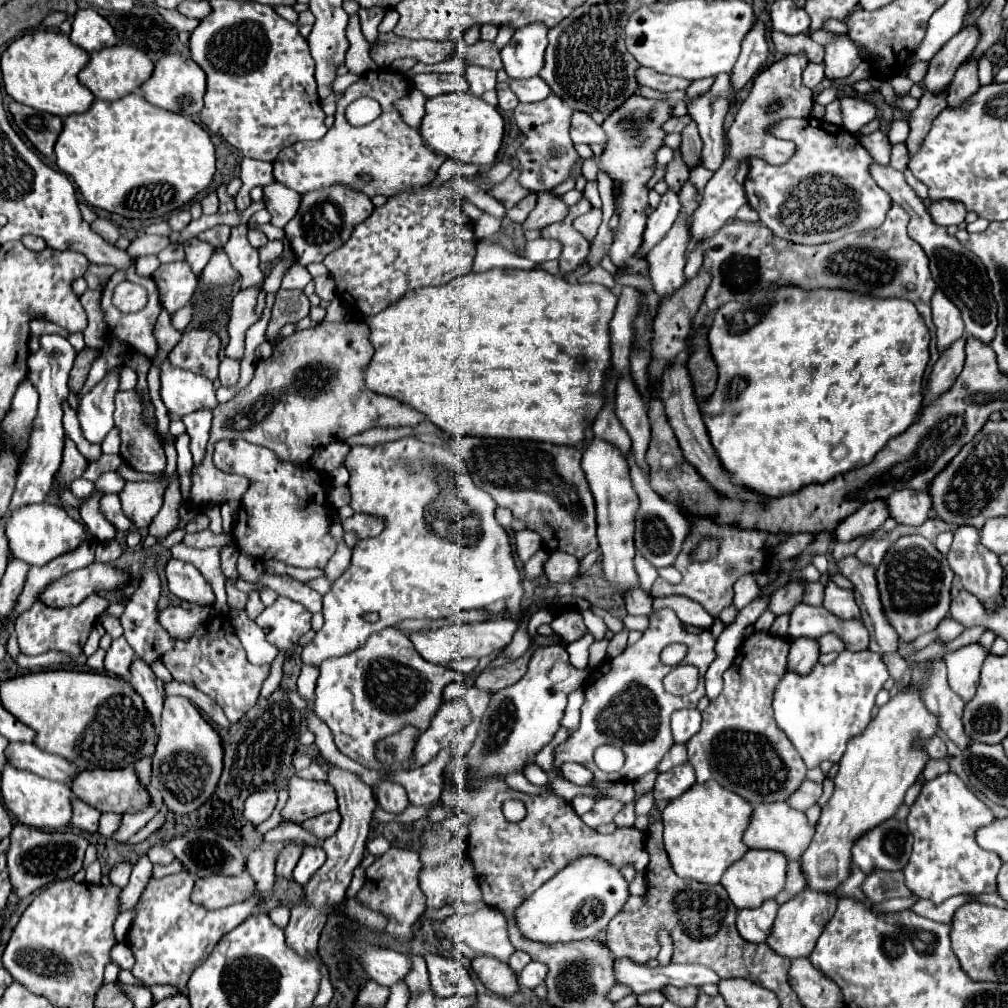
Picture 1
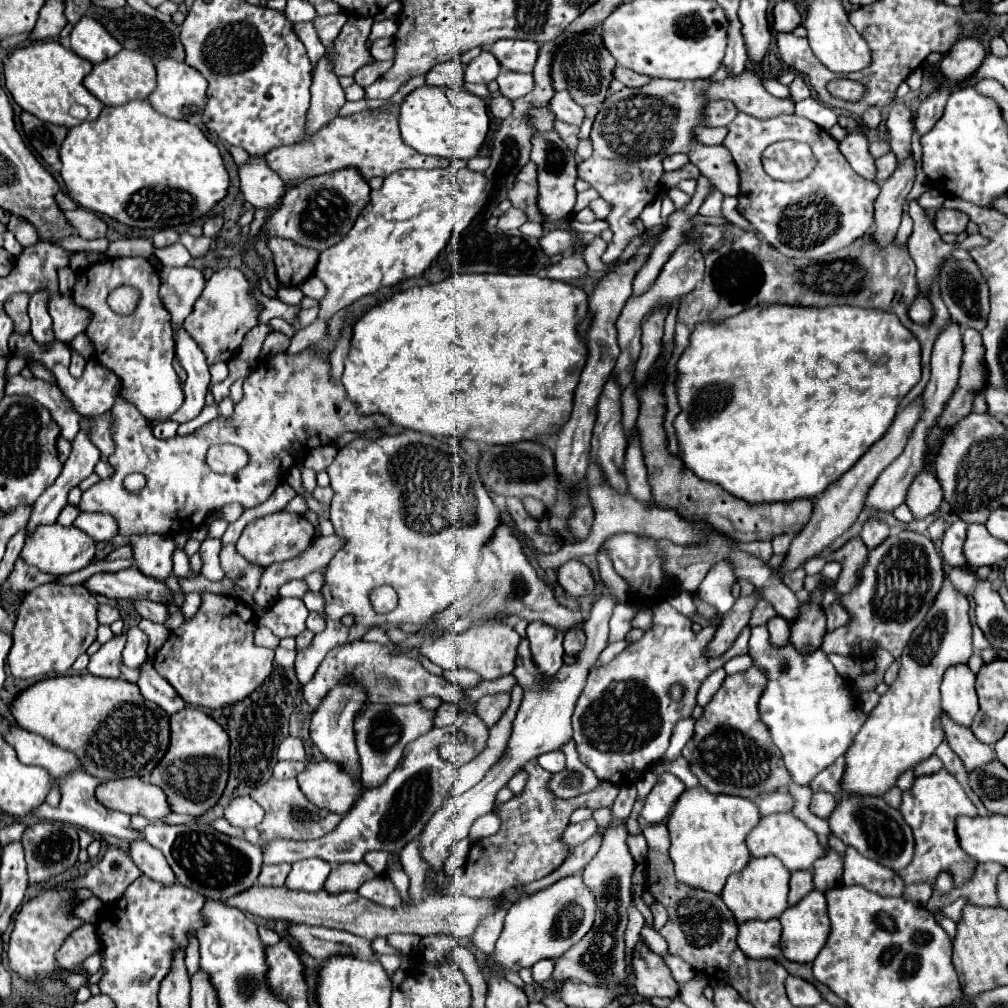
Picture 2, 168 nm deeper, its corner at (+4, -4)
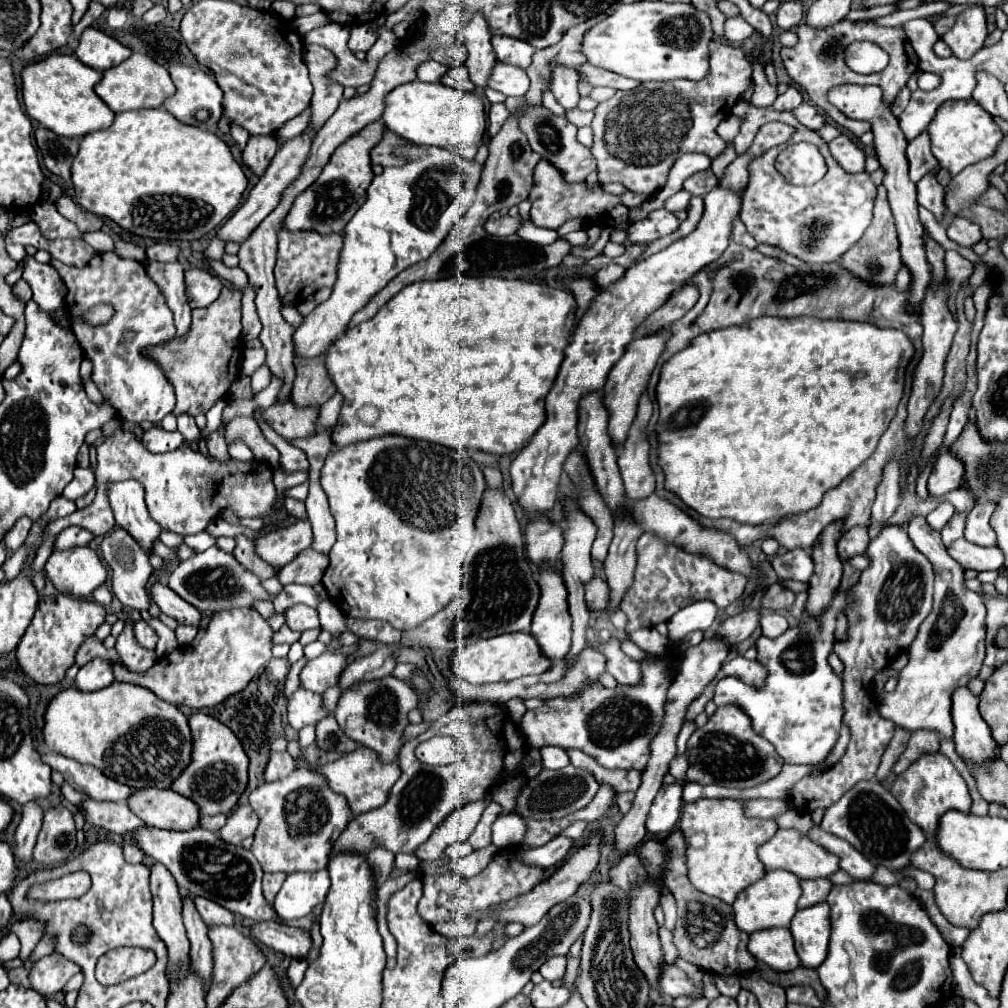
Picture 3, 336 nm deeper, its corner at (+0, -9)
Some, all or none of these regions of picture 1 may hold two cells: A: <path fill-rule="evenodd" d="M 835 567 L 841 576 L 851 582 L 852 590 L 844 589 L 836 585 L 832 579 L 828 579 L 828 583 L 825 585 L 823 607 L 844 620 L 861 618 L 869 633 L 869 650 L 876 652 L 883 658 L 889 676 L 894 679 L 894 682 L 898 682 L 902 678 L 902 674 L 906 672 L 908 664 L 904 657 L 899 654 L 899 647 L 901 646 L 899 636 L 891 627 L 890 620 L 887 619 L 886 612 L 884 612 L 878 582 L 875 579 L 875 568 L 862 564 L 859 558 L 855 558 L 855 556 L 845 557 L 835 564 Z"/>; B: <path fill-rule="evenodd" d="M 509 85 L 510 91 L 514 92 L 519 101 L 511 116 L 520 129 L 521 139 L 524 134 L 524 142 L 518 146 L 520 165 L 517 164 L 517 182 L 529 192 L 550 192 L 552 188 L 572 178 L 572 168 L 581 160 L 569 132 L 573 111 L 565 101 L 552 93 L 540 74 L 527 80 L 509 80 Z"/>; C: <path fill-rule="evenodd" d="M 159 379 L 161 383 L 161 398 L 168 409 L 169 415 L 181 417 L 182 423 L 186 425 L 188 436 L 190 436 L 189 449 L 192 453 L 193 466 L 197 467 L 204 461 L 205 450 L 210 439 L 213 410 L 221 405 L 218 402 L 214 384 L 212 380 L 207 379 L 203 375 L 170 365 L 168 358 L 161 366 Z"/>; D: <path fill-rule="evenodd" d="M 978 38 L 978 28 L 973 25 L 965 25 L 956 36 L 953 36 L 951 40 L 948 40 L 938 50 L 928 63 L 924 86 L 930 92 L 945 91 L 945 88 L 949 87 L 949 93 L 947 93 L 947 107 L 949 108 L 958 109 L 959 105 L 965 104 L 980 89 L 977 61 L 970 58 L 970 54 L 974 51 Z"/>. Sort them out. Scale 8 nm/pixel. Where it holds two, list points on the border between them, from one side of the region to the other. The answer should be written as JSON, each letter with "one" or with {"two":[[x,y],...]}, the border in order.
{"A":{"two":[[852,590],[856,604],[861,617]]},"B":{"two":[[551,93],[543,99],[519,103]]},"C":{"two":[[212,411],[203,408],[180,416]]},"D":{"two":[[969,58],[964,60],[955,70],[949,86]]}}

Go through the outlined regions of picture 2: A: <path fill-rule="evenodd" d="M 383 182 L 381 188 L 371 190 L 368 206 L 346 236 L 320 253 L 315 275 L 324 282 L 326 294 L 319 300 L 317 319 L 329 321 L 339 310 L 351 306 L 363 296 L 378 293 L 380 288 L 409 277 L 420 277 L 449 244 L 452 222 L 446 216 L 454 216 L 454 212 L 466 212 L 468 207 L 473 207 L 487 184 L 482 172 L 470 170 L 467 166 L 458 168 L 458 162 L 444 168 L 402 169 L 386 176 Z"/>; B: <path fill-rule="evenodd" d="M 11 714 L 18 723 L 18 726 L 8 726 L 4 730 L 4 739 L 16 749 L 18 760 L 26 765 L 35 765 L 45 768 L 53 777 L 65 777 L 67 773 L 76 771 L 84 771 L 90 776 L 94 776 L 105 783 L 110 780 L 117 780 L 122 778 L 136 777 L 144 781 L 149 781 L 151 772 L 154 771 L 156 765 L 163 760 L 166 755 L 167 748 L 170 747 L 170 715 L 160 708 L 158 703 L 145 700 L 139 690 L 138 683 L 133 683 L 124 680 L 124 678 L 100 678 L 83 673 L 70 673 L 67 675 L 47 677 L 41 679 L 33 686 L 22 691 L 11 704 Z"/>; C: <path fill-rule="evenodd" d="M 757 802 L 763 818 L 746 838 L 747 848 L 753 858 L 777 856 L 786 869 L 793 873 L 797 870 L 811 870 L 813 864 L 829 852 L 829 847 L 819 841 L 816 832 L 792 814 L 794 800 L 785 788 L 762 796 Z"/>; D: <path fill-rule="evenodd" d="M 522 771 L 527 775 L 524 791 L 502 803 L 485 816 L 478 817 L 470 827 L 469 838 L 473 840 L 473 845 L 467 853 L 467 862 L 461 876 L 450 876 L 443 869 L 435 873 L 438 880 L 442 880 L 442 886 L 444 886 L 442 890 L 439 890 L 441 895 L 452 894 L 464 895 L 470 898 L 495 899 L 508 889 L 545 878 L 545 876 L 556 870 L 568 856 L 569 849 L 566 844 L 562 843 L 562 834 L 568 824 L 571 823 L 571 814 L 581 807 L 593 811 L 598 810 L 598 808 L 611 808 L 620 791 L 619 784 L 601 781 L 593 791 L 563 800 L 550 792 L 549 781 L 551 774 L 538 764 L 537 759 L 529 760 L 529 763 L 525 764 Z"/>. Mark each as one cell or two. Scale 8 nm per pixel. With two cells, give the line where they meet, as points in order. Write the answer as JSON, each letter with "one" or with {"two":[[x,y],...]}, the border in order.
{"A":"one","B":{"two":[[18,726],[33,731],[59,747],[71,751],[77,757],[83,770]]},"C":{"two":[[791,811],[769,813],[762,816]]},"D":{"two":[[495,810],[500,821],[499,829],[492,835],[473,841]]}}

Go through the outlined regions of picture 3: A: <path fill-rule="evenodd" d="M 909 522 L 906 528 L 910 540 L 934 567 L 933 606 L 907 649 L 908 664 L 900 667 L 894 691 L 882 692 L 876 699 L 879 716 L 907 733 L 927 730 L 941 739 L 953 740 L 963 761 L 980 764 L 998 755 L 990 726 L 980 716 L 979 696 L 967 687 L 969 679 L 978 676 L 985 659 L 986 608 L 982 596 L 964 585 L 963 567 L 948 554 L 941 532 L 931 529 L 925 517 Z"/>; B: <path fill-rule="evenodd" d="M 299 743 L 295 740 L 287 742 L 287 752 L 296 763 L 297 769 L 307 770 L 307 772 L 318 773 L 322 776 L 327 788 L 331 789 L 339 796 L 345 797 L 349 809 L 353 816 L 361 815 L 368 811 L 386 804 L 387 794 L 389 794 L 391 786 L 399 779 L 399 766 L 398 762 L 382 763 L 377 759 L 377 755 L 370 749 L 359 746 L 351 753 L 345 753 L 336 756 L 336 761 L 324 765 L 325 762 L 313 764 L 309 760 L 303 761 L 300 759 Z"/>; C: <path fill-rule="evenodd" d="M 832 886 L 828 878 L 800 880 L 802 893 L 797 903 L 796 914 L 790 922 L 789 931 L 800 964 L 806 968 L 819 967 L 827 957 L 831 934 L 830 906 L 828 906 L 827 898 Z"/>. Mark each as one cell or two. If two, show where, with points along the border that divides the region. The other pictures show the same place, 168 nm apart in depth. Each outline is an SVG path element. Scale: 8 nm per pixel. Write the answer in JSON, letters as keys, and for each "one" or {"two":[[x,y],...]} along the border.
{"A":{"two":[[966,686],[959,686],[950,698],[950,715],[954,727],[953,739]]},"B":"one","C":{"two":[[826,902],[817,902],[797,910]]}}

